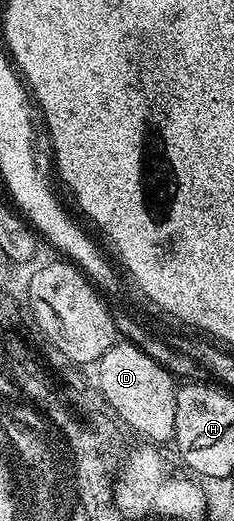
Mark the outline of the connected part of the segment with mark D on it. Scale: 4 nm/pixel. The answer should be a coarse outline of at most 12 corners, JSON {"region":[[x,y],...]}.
{"region":[[139,346],[96,362],[109,409],[174,440],[175,377]]}

